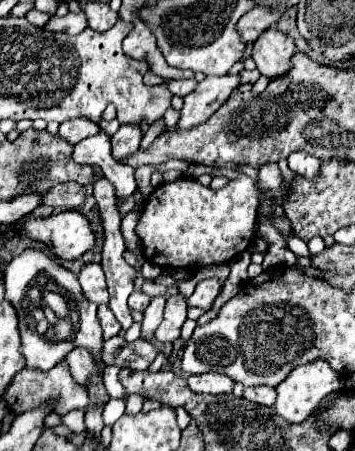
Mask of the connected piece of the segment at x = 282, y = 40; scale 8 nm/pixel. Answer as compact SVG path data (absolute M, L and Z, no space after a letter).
M269 28L259 34L259 38L253 42L253 54L251 58L257 64L257 70L265 74L267 78L285 74L289 70L289 58L295 52L295 42L281 34L275 28Z

